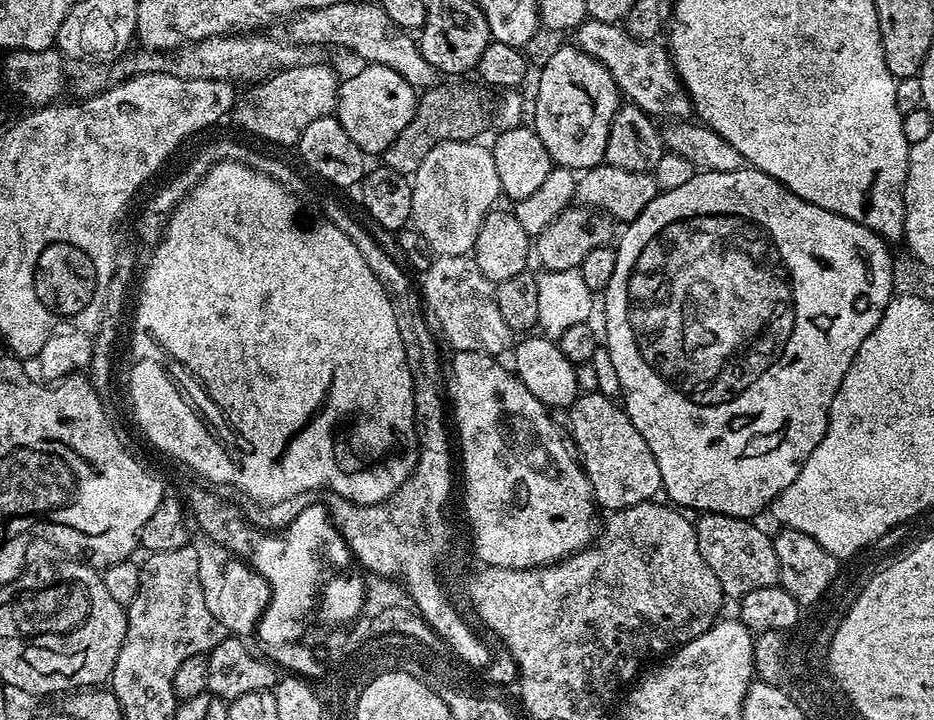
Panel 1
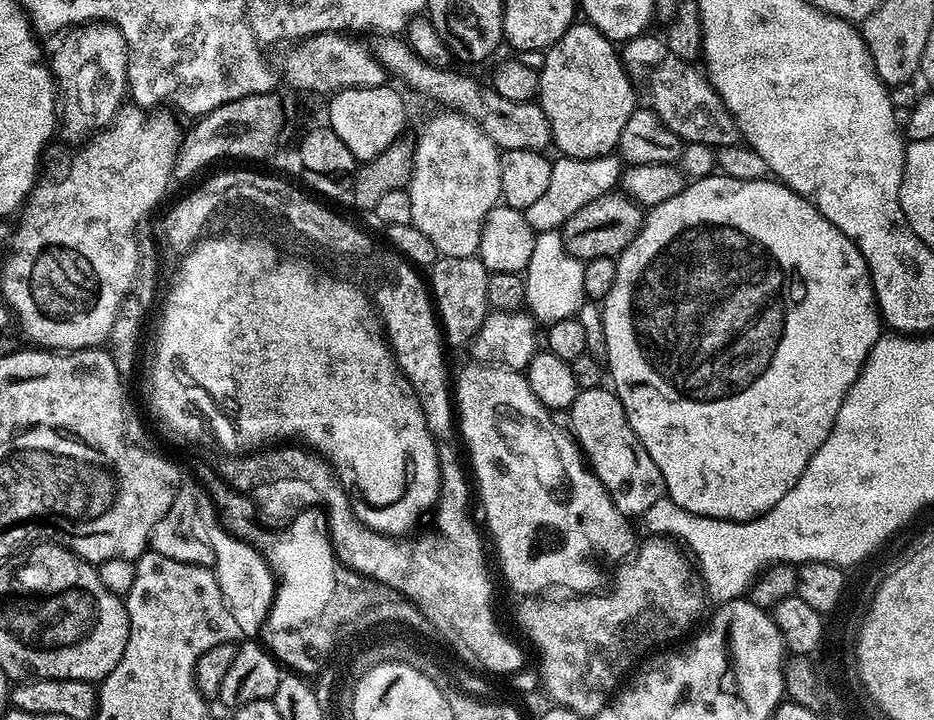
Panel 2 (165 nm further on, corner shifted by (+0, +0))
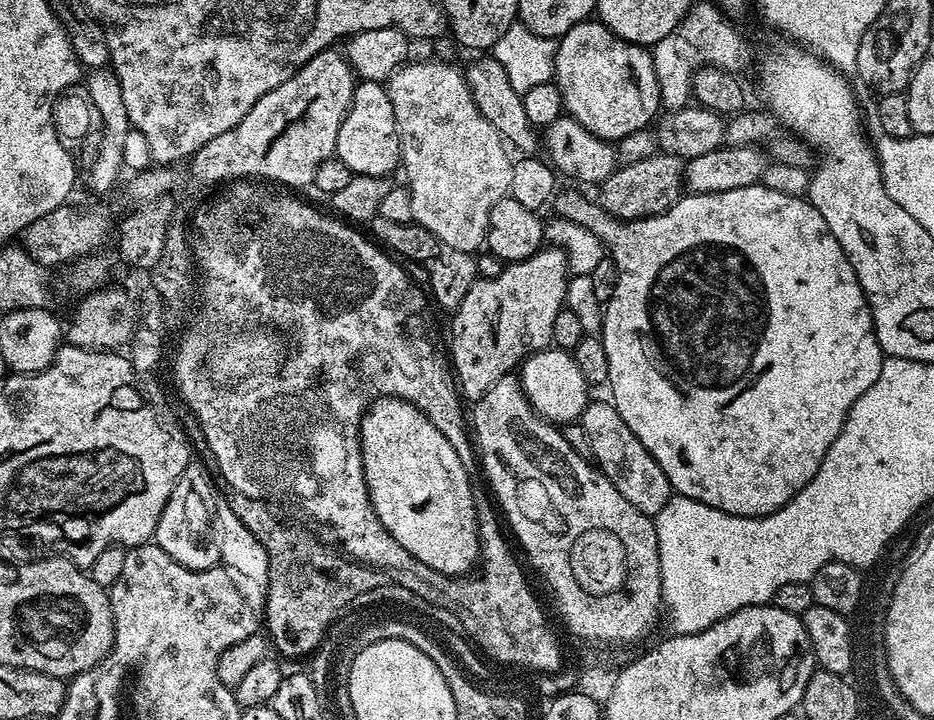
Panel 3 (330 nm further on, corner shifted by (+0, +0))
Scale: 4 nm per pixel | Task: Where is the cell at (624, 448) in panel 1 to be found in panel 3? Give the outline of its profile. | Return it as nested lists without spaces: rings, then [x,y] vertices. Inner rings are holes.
[[[593,399],[589,402],[578,421],[579,427],[584,427],[584,436],[588,439],[589,450],[592,451],[591,459],[600,473],[616,487],[618,494],[622,494],[622,498],[630,502],[630,506],[654,518],[673,496],[673,486],[666,478],[662,466],[658,466],[646,446],[638,442],[634,430],[630,430],[630,426],[622,422],[622,414],[618,414],[616,405],[604,400]]]

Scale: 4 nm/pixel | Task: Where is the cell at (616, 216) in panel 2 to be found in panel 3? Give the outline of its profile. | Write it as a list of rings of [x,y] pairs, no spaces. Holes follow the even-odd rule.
[[[653,154],[633,164],[617,167],[599,185],[598,203],[615,220],[644,220],[662,214],[682,195],[685,161],[679,156]]]

